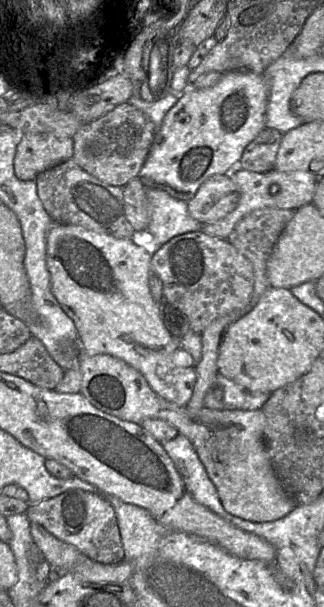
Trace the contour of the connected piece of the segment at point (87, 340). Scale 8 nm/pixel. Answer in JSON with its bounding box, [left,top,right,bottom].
[46,223,196,406]

